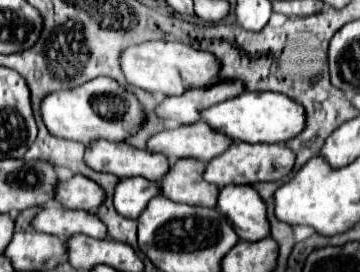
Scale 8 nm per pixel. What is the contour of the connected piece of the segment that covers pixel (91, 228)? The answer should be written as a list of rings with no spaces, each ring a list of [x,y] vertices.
[[[42,208],[42,212],[34,218],[32,228],[38,232],[54,234],[60,238],[74,236],[74,234],[86,234],[92,238],[106,238],[106,224],[98,220],[96,214],[90,214],[86,210],[54,210],[54,208]]]

